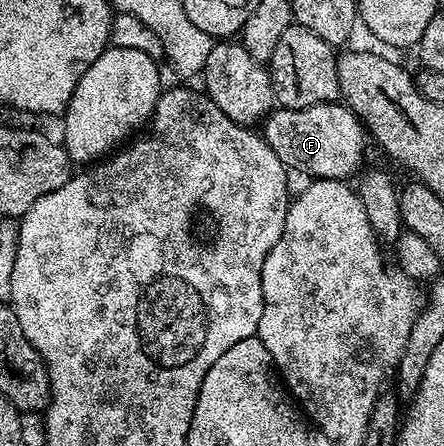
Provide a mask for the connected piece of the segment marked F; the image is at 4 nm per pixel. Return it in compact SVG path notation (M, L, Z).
M341 102L321 103L304 109L275 109L266 116L265 127L266 144L291 172L303 171L310 175L306 177L314 179L346 181L363 170L362 158L366 155L368 135L354 112Z

